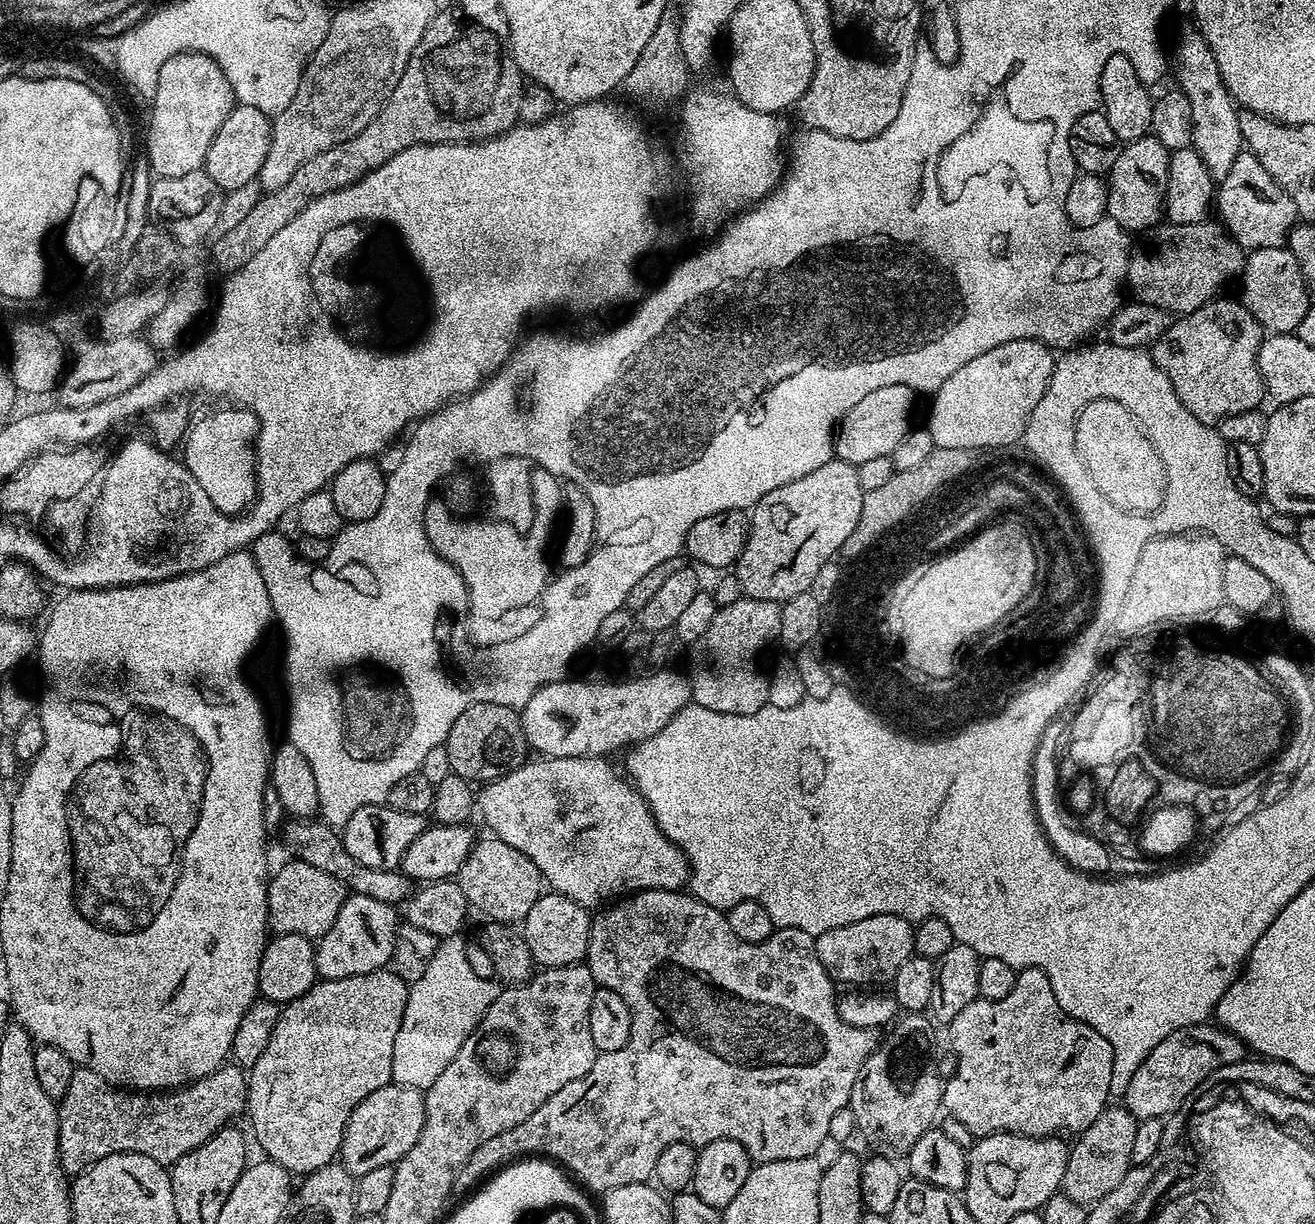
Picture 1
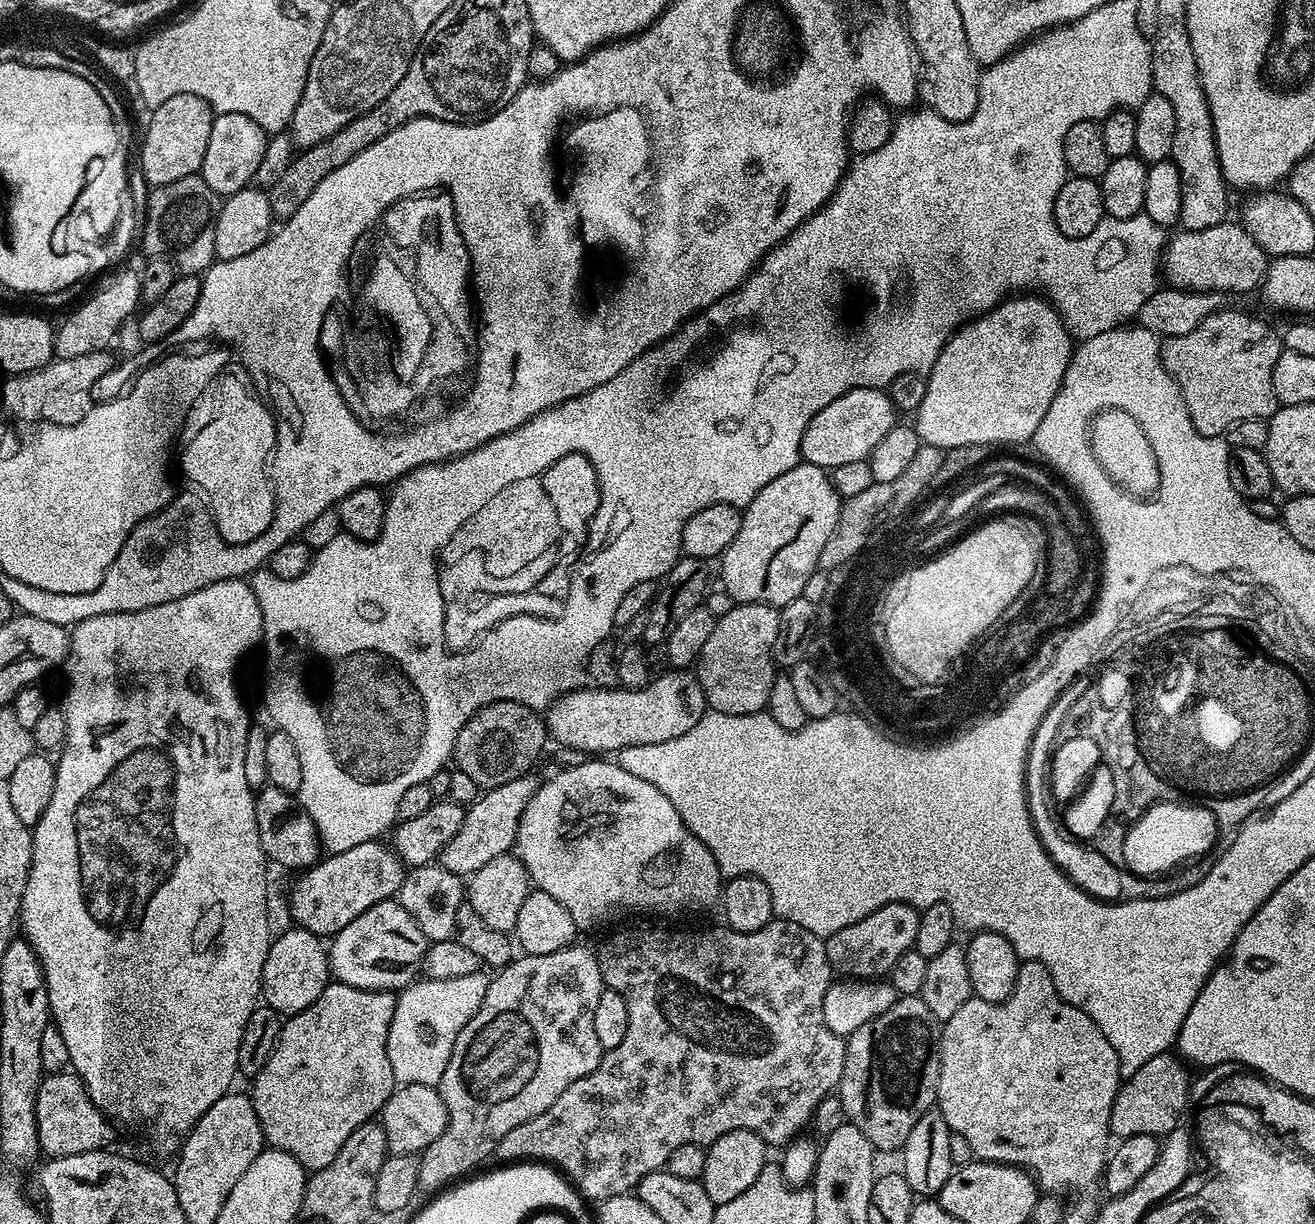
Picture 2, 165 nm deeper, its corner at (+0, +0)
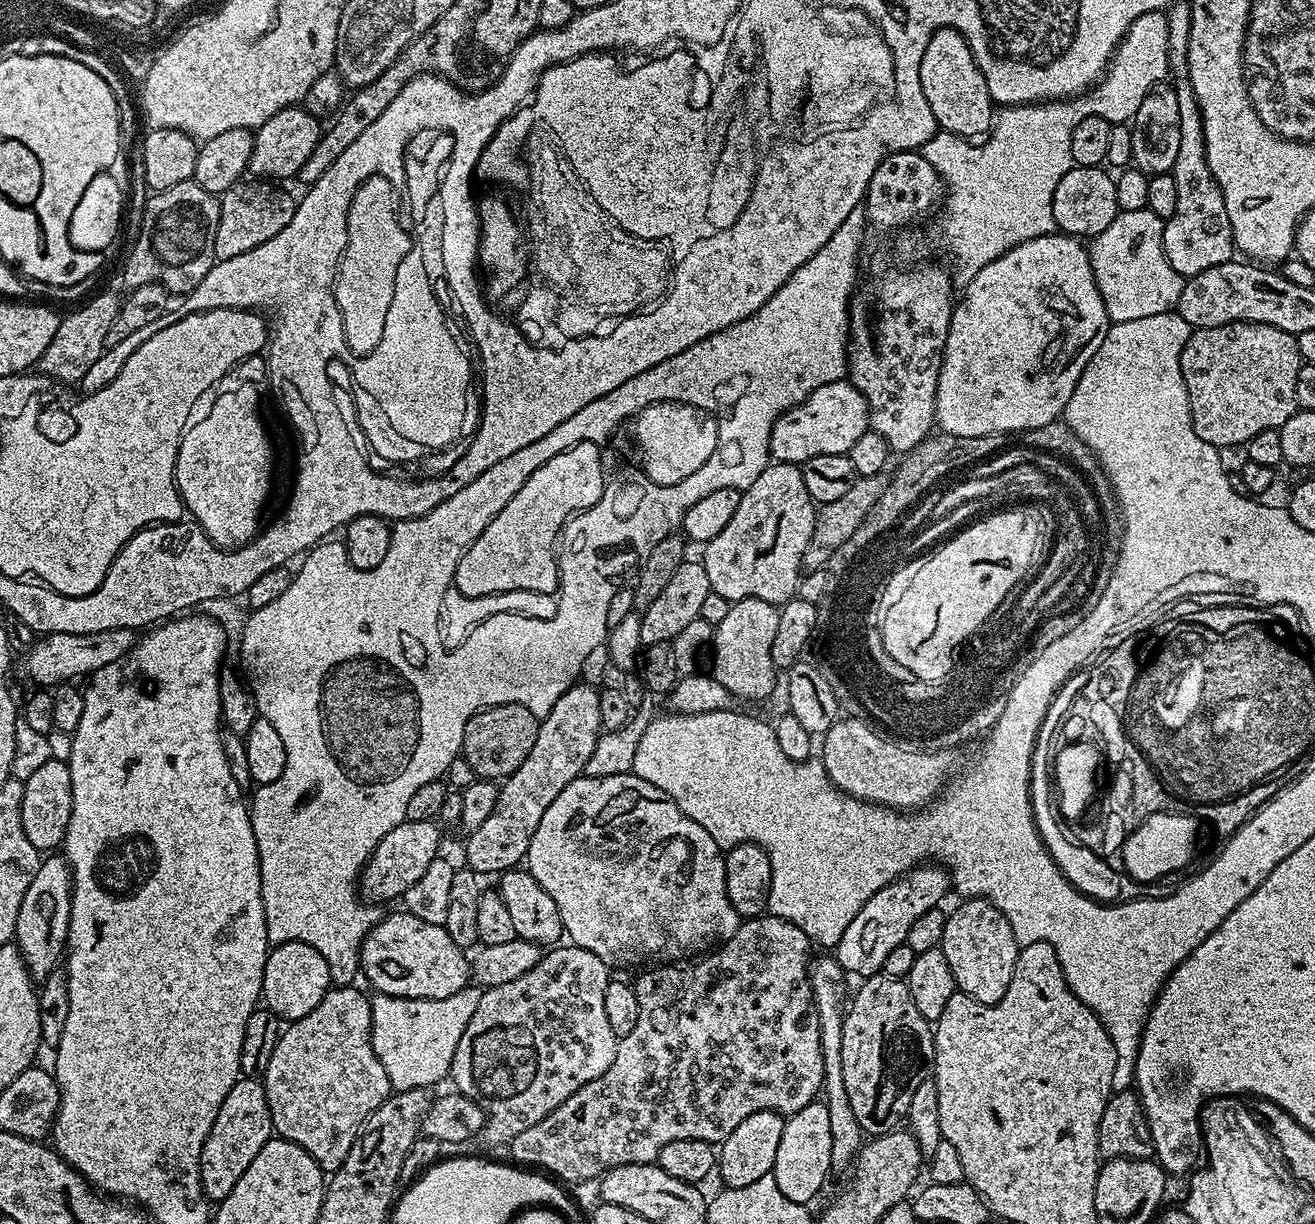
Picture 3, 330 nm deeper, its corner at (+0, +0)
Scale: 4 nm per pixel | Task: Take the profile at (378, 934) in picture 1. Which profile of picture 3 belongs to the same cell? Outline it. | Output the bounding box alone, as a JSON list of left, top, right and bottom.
[360,910,470,1000]

